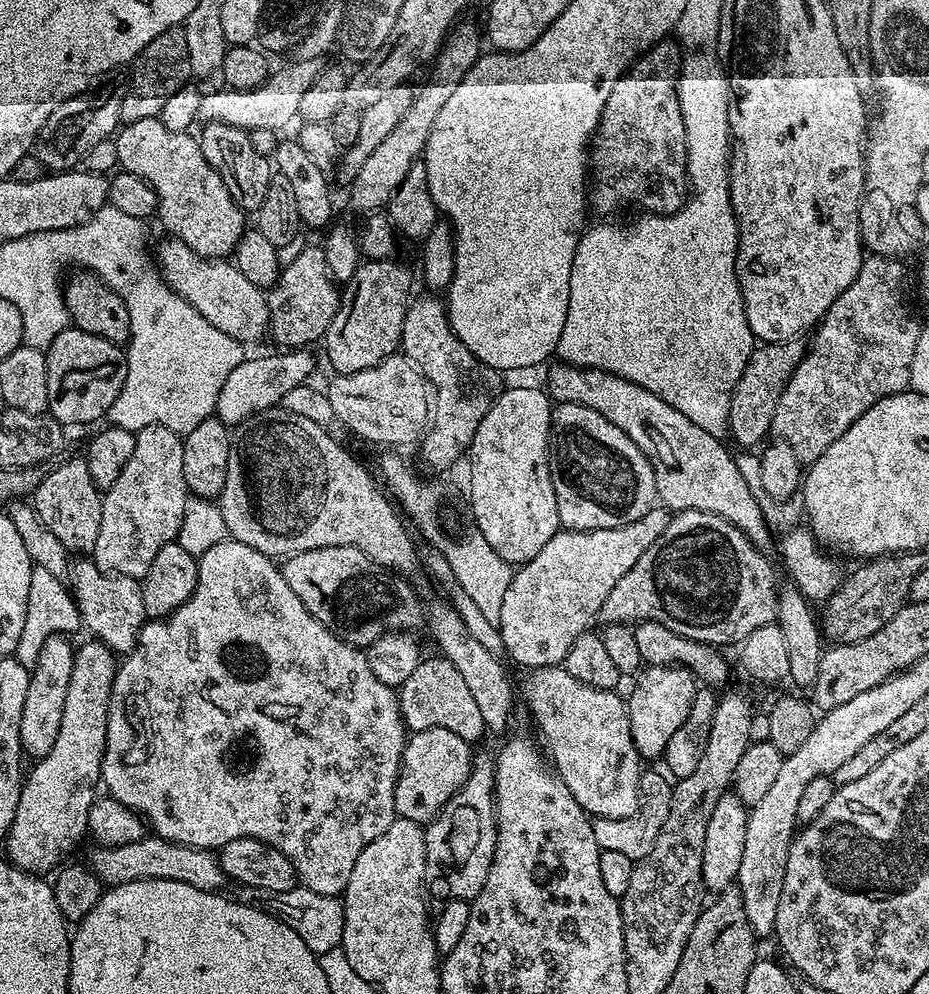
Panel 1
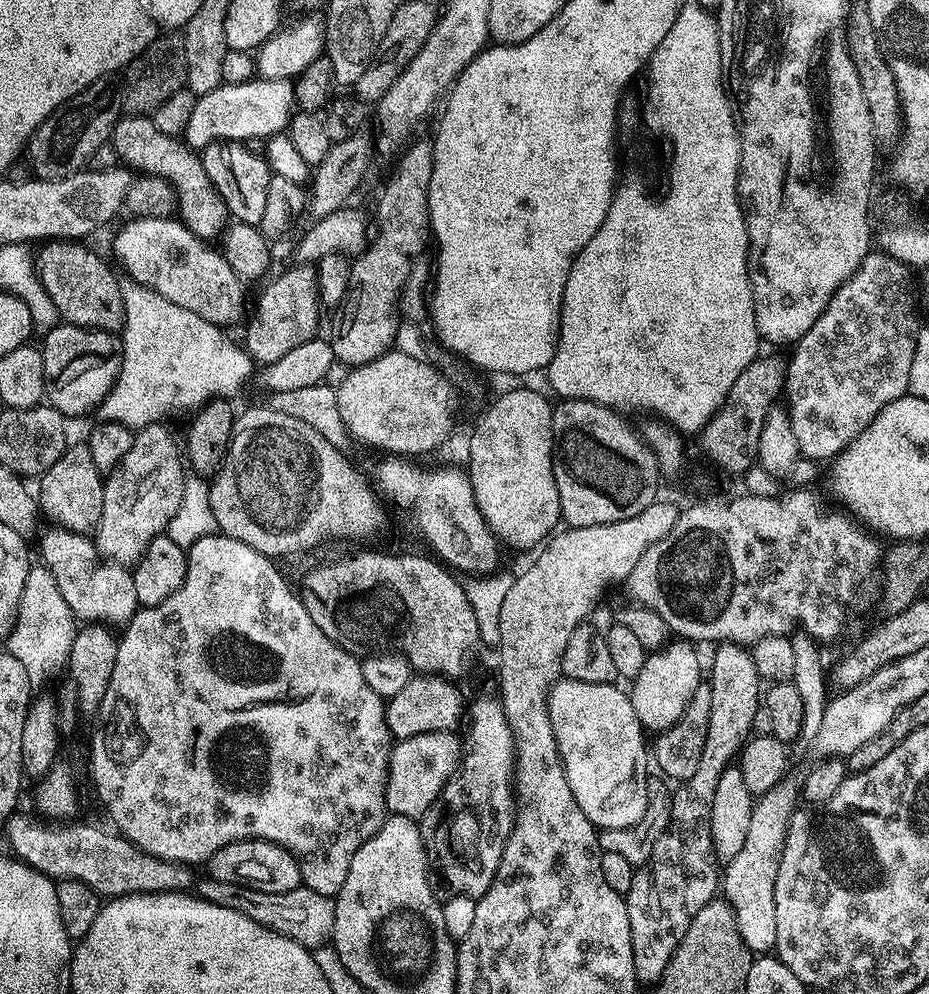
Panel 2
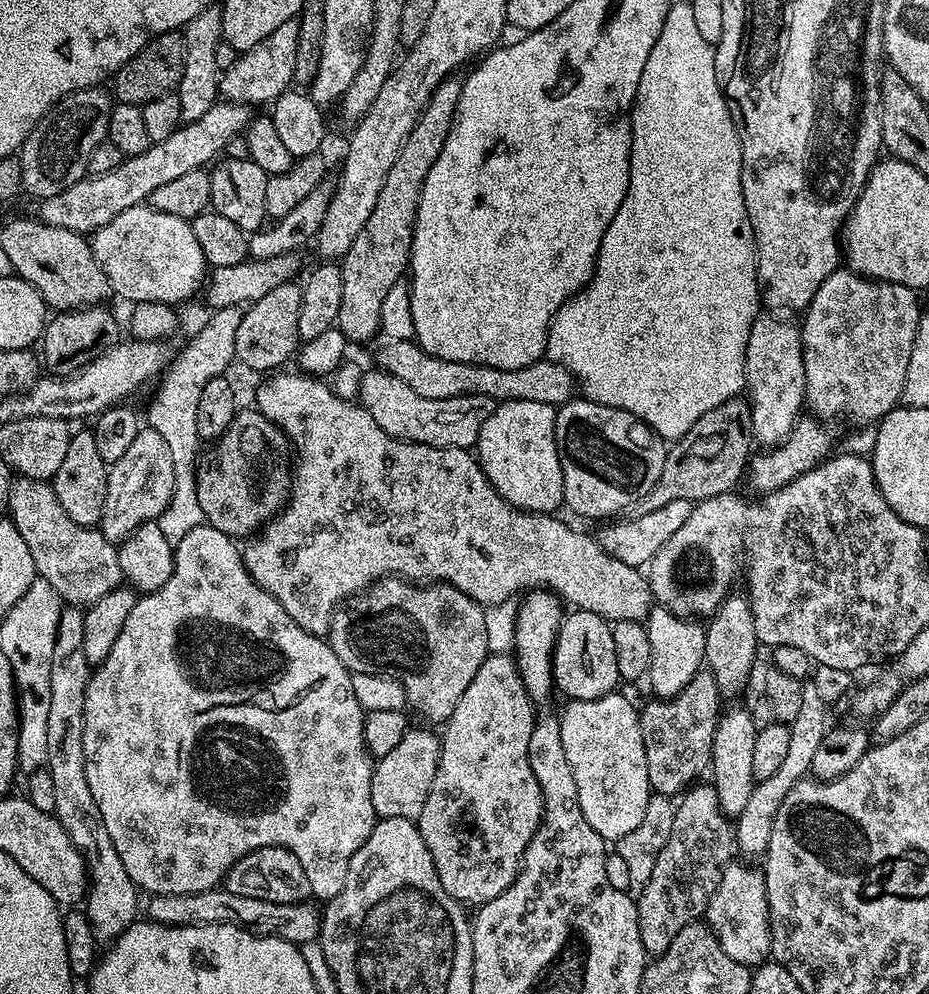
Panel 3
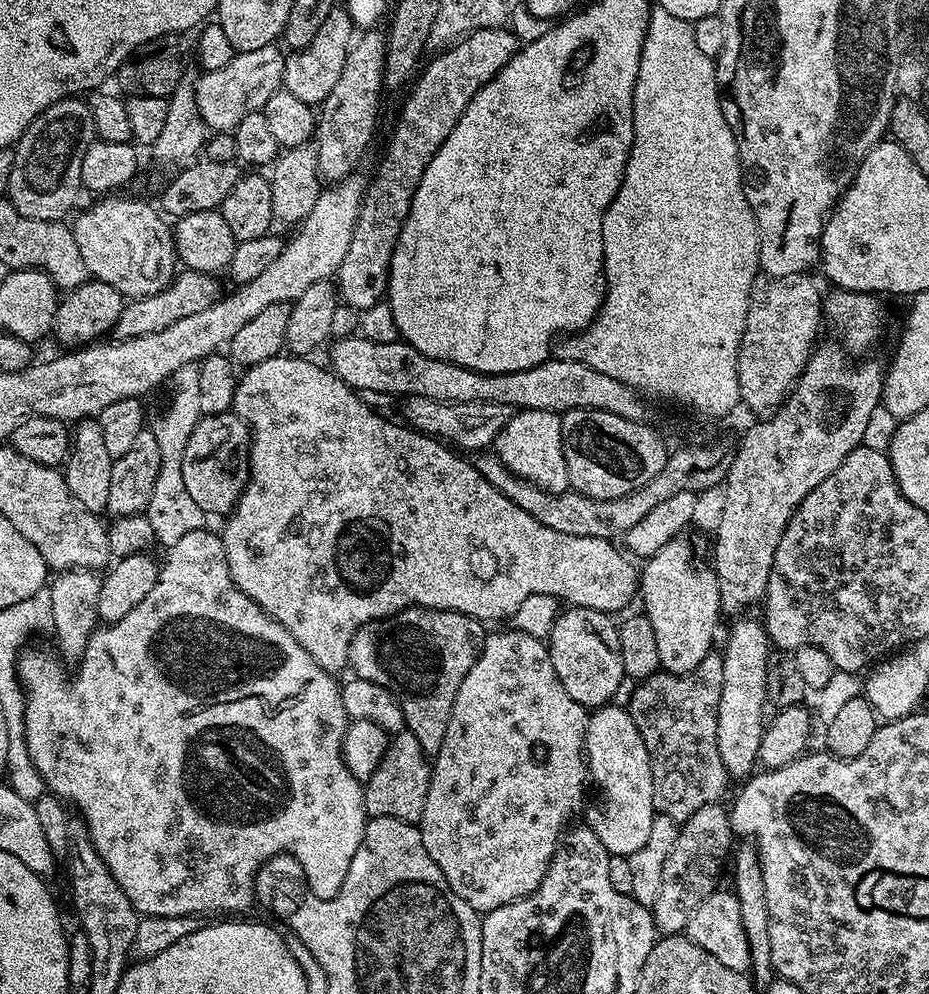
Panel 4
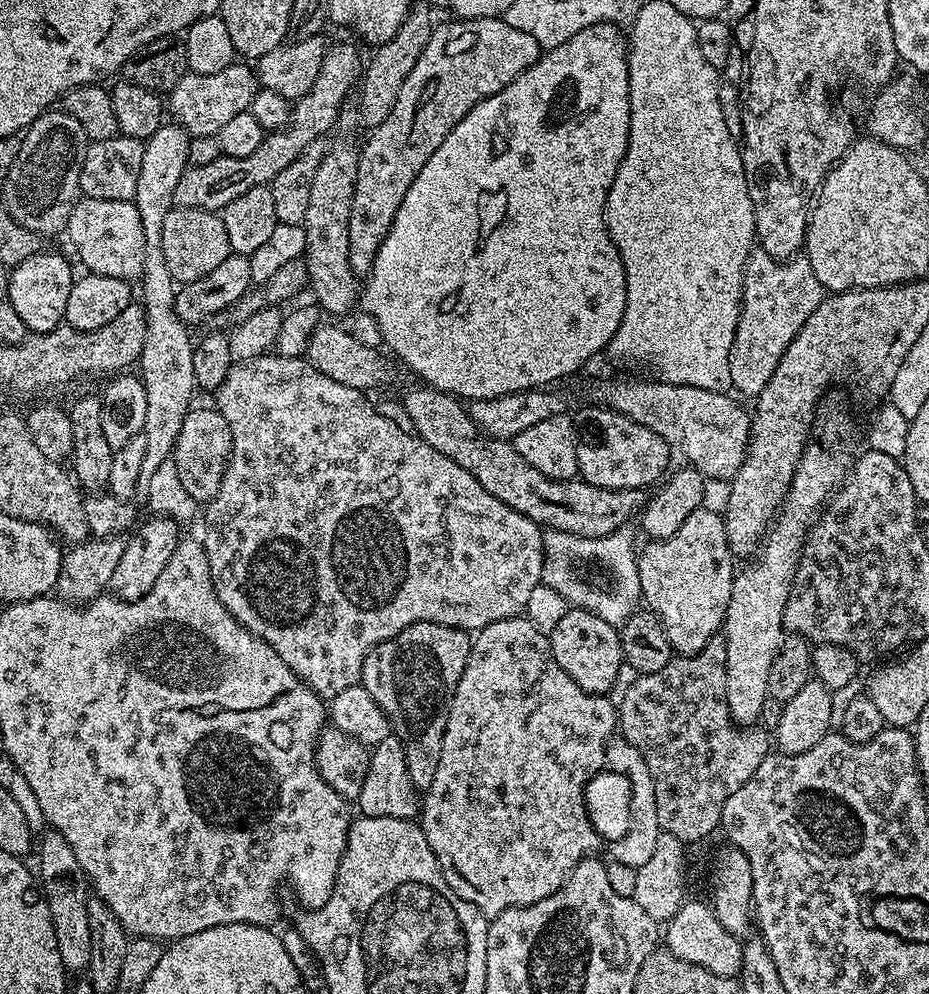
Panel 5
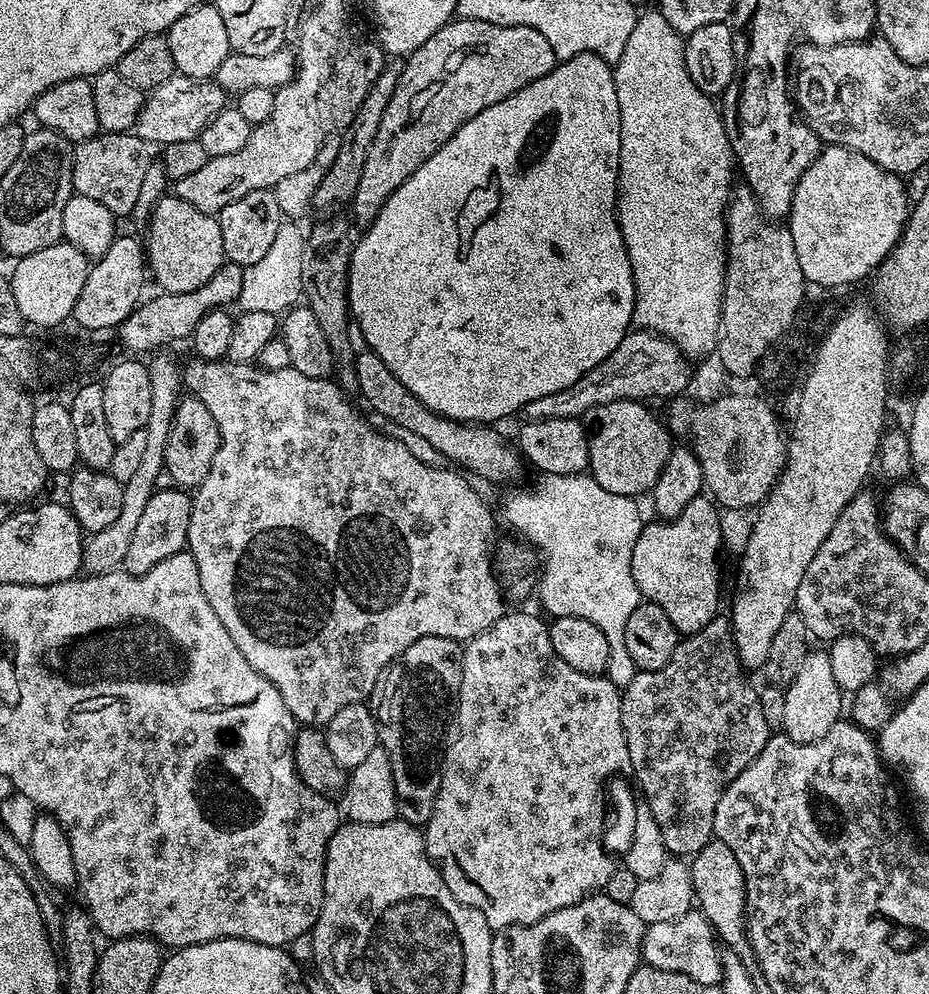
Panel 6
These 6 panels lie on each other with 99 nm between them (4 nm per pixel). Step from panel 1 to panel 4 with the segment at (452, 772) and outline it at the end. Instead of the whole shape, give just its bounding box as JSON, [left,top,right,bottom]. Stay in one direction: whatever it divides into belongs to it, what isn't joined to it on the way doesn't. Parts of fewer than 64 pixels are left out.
[364,730,431,824]

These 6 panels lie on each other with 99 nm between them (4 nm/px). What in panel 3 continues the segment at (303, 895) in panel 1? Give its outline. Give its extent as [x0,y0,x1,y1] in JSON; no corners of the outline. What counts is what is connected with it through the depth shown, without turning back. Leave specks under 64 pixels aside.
[146,886,322,946]

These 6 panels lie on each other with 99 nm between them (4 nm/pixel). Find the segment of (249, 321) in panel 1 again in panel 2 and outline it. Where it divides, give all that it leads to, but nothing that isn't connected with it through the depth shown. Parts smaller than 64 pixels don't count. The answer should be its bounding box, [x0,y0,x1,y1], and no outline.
[112,218,244,326]

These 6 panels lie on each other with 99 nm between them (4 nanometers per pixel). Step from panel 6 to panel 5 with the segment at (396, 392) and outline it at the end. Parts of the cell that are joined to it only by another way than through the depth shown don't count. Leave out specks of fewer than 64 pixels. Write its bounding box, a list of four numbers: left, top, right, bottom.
[404,387,649,538]

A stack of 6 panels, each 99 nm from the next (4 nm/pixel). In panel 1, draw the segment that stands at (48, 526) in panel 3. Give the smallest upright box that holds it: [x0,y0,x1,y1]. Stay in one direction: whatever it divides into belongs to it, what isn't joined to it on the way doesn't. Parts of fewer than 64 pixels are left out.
[70,558,146,654]

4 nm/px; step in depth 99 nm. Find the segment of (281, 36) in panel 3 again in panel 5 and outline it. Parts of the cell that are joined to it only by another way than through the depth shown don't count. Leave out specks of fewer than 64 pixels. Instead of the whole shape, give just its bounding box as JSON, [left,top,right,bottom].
[166,62,257,137]

